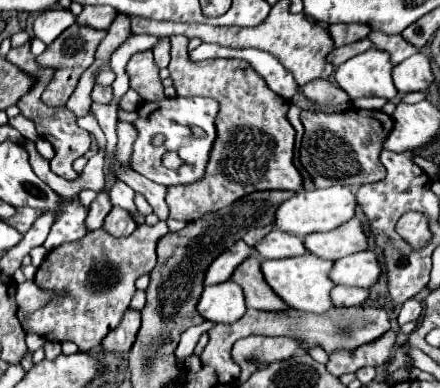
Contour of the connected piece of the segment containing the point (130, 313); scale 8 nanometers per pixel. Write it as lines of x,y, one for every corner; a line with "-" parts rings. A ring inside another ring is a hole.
127,308
119,326
113,332
109,332
107,338
103,340
103,348
113,350
113,352
127,352
129,346
133,344
133,338
139,326
141,326
141,312

